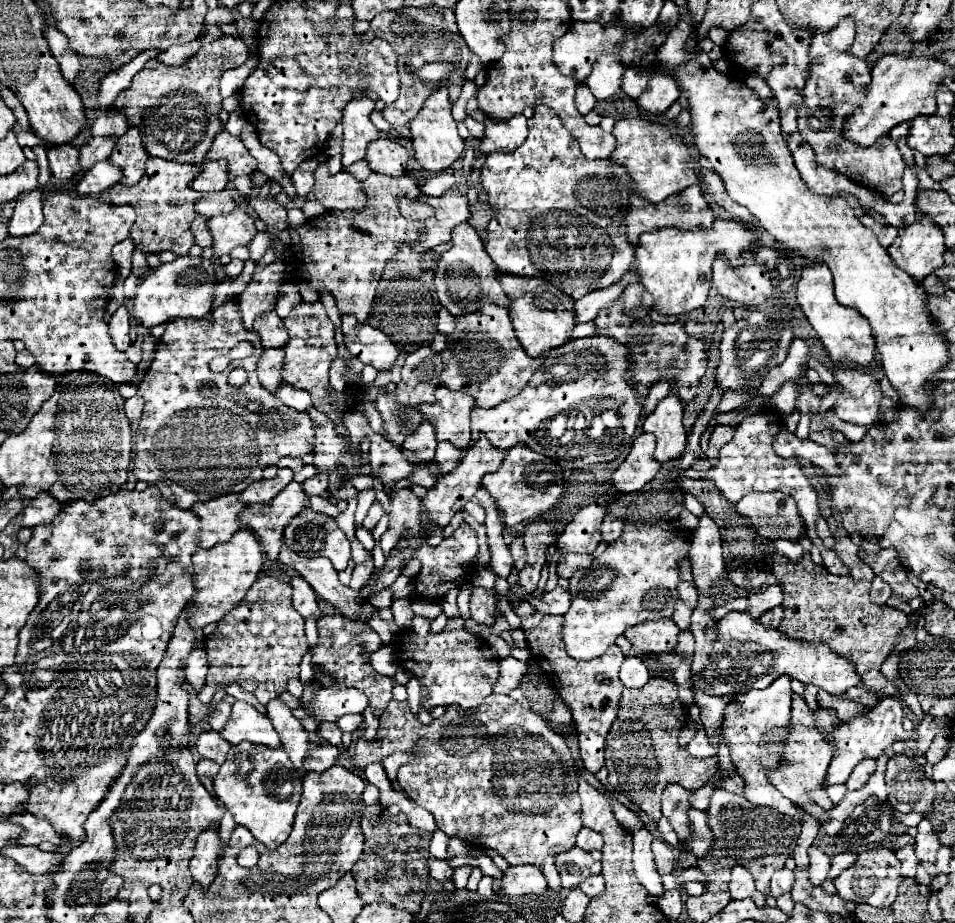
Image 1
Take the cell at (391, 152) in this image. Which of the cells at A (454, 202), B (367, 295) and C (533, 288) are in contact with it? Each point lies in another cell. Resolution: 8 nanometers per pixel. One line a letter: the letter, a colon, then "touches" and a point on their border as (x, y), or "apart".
A: apart
B: touches (388, 175)
C: apart

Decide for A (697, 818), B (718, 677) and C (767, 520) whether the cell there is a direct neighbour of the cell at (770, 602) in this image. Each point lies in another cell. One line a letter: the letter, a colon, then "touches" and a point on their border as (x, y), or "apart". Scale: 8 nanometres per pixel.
A: apart
B: touches (751, 615)
C: apart

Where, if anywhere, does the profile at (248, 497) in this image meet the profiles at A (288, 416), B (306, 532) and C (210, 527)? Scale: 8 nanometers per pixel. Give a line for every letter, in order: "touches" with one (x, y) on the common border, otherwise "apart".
A: touches (252, 483)
B: apart
C: touches (242, 500)

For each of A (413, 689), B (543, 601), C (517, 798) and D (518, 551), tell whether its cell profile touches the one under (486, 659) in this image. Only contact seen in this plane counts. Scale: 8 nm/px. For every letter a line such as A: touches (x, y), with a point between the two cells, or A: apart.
A: touches (420, 687)
B: apart
C: touches (459, 706)
D: apart

